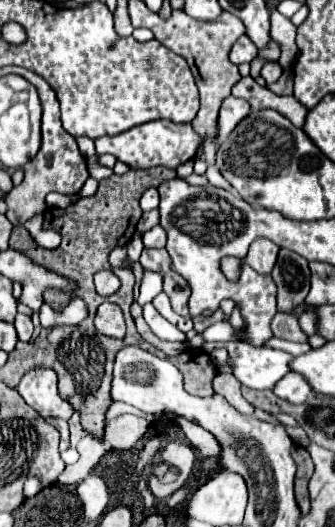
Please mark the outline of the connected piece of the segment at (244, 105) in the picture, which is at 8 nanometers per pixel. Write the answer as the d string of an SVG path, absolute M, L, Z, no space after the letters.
M226 97L226 101L222 103L222 109L220 109L220 119L218 119L218 137L228 137L234 127L250 115L250 103L244 101L244 99L238 99L238 97Z

